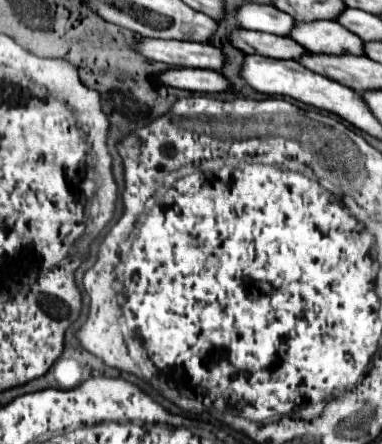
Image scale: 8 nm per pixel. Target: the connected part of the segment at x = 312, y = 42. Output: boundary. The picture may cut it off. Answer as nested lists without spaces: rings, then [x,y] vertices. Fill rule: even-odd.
[[[309,21],[293,23],[289,37],[313,53],[353,53],[363,55],[361,39],[341,27],[337,21]]]

